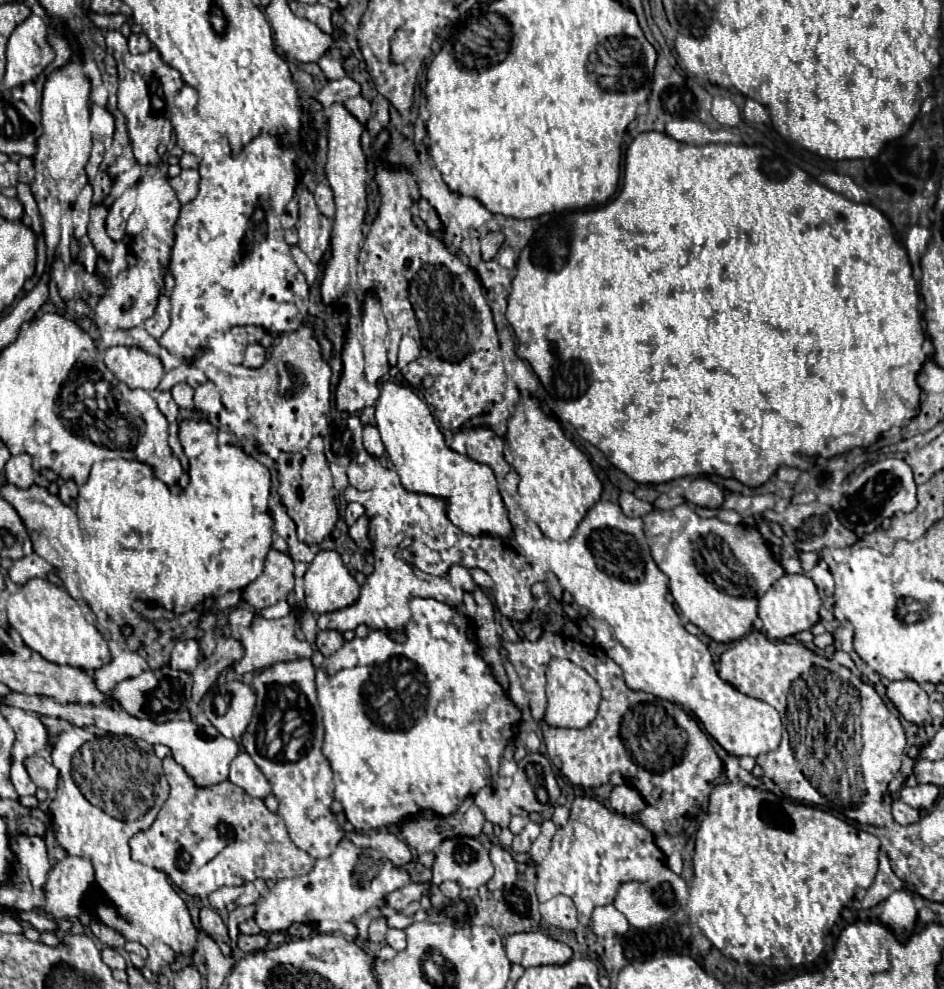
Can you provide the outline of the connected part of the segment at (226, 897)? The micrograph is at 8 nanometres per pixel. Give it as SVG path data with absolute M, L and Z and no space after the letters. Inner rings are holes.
M224 886L224 888L218 888L216 892L212 892L212 894L208 896L208 900L210 900L212 908L216 908L216 910L224 910L226 904L234 902L234 900L242 894L242 890L244 890L242 886L236 886L236 888L228 888L228 886Z

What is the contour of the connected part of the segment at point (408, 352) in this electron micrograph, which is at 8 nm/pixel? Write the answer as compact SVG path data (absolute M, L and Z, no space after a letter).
M404 336L400 342L400 350L398 350L398 368L402 370L410 362L414 362L418 356L420 356L418 342L412 336Z

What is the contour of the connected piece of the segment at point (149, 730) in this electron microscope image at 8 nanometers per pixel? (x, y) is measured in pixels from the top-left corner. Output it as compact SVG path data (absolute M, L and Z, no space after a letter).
M130 718L128 726L128 736L134 740L144 740L148 744L162 744L168 746L174 760L186 770L186 774L196 782L196 784L216 784L228 778L228 766L232 758L240 752L240 746L236 740L228 740L224 736L204 736L200 728L196 728L194 722L190 720L168 720L162 724L152 724L150 720L140 720L140 718Z

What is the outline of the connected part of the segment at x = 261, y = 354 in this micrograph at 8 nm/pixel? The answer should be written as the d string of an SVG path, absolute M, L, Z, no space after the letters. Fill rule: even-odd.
M248 344L246 352L244 352L244 360L242 366L244 368L258 368L266 362L266 350L260 344Z

